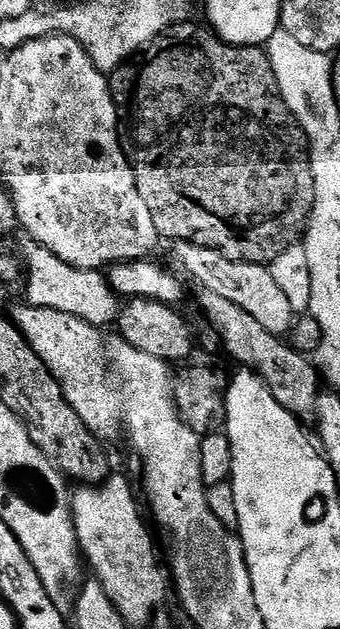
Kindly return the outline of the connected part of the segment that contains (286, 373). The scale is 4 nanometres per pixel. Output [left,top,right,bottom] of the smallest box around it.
[201,291,319,422]

